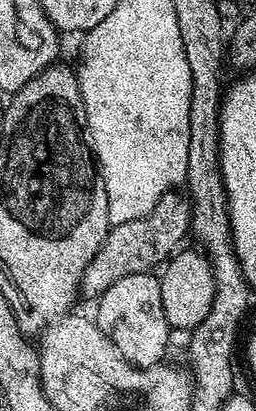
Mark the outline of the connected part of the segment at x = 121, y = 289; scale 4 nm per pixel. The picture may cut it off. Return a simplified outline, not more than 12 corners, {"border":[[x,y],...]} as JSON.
{"border":[[154,273],[121,276],[93,320],[134,366],[164,361],[173,331]]}

